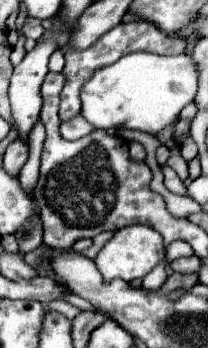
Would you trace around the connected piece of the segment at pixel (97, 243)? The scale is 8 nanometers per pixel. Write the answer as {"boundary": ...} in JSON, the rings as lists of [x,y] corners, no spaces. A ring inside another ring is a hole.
{"boundary":[[[109,230],[109,232],[101,232],[101,234],[97,234],[97,236],[93,238],[93,246],[87,248],[83,254],[85,254],[85,256],[97,256],[97,252],[109,242],[109,238],[113,238],[113,234],[115,234],[115,230]]]}

